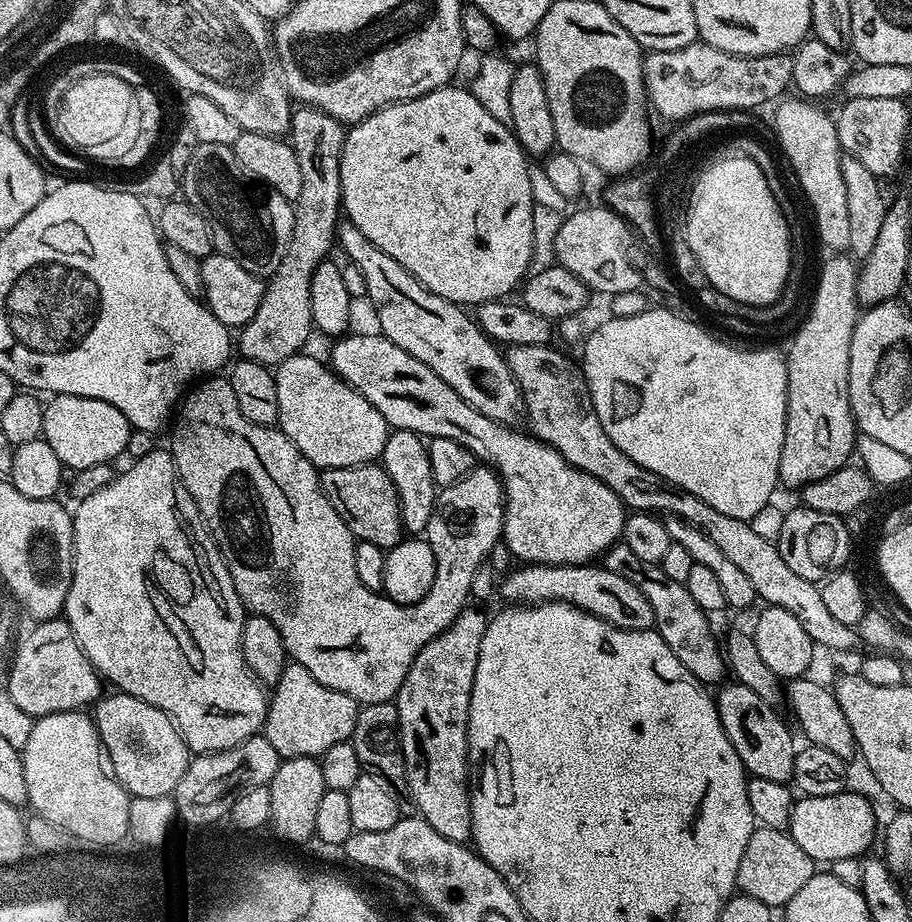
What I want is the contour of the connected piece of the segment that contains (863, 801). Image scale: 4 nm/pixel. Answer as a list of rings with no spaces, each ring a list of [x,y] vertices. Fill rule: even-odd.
[[[845,790],[825,796],[801,795],[792,805],[788,819],[787,833],[817,862],[831,862],[836,859],[860,858],[869,851],[872,839],[877,839],[876,812],[872,804],[860,792]]]

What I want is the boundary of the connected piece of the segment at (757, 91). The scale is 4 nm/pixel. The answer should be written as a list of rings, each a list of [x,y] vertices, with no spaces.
[[[697,42],[678,50],[658,50],[648,52],[642,60],[644,74],[644,90],[649,105],[656,107],[656,112],[664,120],[683,122],[689,116],[697,116],[699,112],[714,110],[753,110],[763,104],[771,105],[779,101],[793,87],[791,75],[794,71],[793,57],[787,52],[766,54],[765,56],[735,56],[726,50],[718,50],[718,46],[710,46]]]

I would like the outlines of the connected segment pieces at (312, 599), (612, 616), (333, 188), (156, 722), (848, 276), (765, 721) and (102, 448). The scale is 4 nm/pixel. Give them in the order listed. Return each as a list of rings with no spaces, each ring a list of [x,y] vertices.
[[[227,378],[201,379],[183,397],[175,416],[176,425],[172,428],[170,451],[176,460],[180,481],[186,486],[190,498],[194,498],[200,511],[200,517],[204,520],[205,528],[208,529],[221,556],[224,557],[224,564],[228,567],[228,573],[234,582],[234,590],[238,590],[245,609],[251,615],[270,618],[270,622],[274,622],[274,626],[278,626],[278,634],[282,634],[285,653],[295,663],[306,666],[306,670],[310,670],[310,674],[314,674],[314,678],[318,678],[318,682],[322,682],[322,686],[330,686],[330,690],[338,690],[342,694],[354,698],[357,705],[360,706],[391,701],[395,697],[396,691],[402,686],[414,658],[418,658],[418,650],[422,650],[422,646],[426,646],[426,642],[430,642],[435,636],[445,632],[450,626],[450,622],[454,622],[454,618],[458,618],[458,614],[462,614],[462,610],[469,607],[474,574],[478,571],[478,566],[482,566],[489,559],[488,555],[495,550],[496,544],[498,548],[501,543],[504,535],[504,485],[499,475],[491,467],[474,466],[461,480],[437,491],[434,510],[430,514],[430,522],[426,529],[427,539],[434,542],[436,550],[434,586],[430,586],[426,598],[422,598],[418,603],[399,604],[389,596],[378,594],[374,590],[362,586],[362,581],[358,578],[358,570],[354,570],[354,550],[357,539],[346,526],[346,522],[342,522],[342,518],[338,518],[338,510],[334,510],[334,506],[330,506],[328,496],[320,485],[320,472],[297,450],[294,442],[290,442],[290,438],[284,435],[279,427],[255,424],[245,418],[242,410],[238,410],[238,402],[234,399],[234,390]]]
[[[595,563],[524,564],[516,567],[520,568],[514,569],[498,584],[499,595],[504,595],[509,605],[531,606],[560,600],[563,604],[573,604],[575,608],[602,618],[615,628],[642,630],[652,628],[654,625],[654,610],[650,610],[646,594],[642,594],[642,590],[638,590],[634,582],[626,582],[622,574],[614,574],[614,570],[606,570]]]
[[[293,107],[290,143],[302,170],[302,191],[294,201],[294,230],[290,246],[276,272],[267,281],[264,297],[254,318],[239,329],[239,355],[245,360],[275,366],[297,355],[303,349],[300,347],[307,342],[308,335],[313,335],[310,306],[312,275],[338,240],[338,225],[342,220],[340,155],[345,135],[345,125],[321,108]]]
[[[119,690],[111,694],[113,696],[101,695],[94,705],[96,729],[111,775],[119,780],[129,797],[171,797],[182,774],[186,774],[190,759],[188,747],[180,736],[180,731],[170,717],[162,710],[150,706],[150,702],[142,702],[142,698],[134,698]]]
[[[832,254],[827,258],[820,268],[812,309],[801,322],[792,345],[786,348],[786,434],[782,442],[779,483],[796,490],[845,467],[853,459],[858,437],[850,395],[852,335],[858,319],[858,268],[848,254]]]
[[[739,682],[731,683],[725,683],[719,689],[721,692],[715,693],[714,699],[722,726],[738,758],[744,763],[745,773],[749,777],[770,778],[770,782],[788,784],[792,779],[794,758],[798,751],[798,744],[792,741],[791,730],[784,725],[783,718],[776,713],[779,711],[773,705],[762,702],[762,698],[754,694],[754,690]]]
[[[89,396],[51,397],[52,401],[44,404],[44,430],[42,438],[50,446],[54,446],[54,454],[58,454],[60,463],[65,469],[75,470],[86,466],[98,466],[115,461],[119,452],[128,447],[130,425],[128,419],[110,402],[102,402]]]

